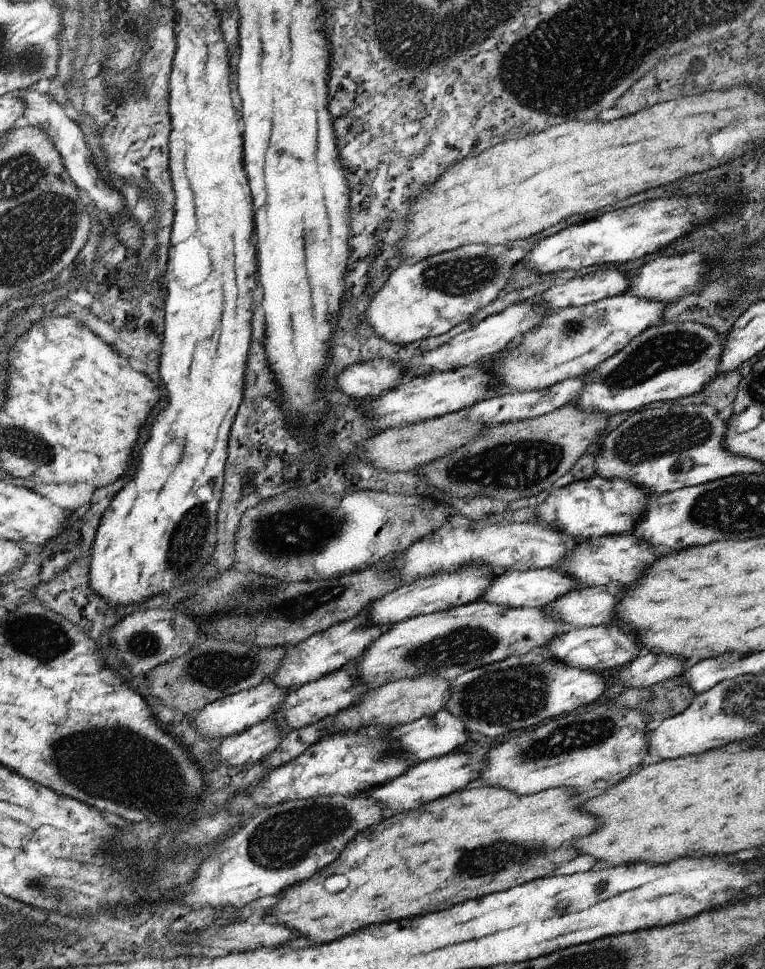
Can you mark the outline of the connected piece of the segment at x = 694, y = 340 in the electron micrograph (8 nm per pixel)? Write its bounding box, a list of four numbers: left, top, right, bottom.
[571,321,723,415]

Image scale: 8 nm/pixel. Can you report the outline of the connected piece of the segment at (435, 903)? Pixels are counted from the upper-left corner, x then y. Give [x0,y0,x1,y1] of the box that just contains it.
[266,785,598,942]

